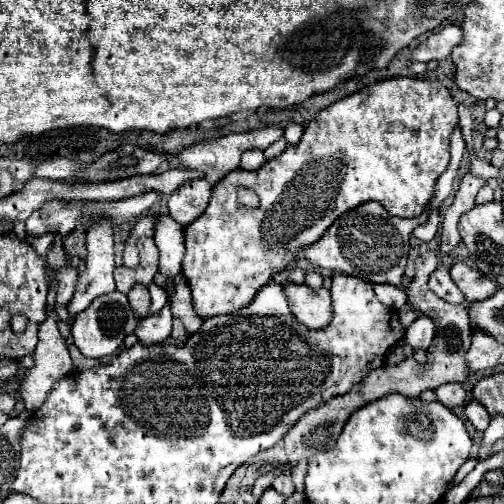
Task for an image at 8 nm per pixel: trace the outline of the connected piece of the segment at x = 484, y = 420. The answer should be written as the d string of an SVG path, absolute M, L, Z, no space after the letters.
M475 399L467 403L465 414L472 425L480 432L486 430L491 420L486 409Z

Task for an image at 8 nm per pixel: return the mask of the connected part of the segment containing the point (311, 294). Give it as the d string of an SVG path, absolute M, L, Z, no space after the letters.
M288 284L288 304L292 314L310 330L326 328L332 322L332 296L330 290L312 290L306 284Z

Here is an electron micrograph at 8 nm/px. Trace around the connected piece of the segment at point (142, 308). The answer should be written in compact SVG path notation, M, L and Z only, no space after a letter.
M136 284L130 292L128 292L128 300L130 300L130 306L134 310L134 314L138 318L146 318L150 316L150 294L148 294L148 288Z

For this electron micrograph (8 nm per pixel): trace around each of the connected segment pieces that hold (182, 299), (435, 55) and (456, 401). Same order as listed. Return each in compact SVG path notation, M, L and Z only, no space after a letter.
M182 273L174 281L174 294L169 298L172 315L178 318L190 334L202 326L202 318L192 310L191 290Z
M450 24L446 26L442 32L432 34L424 46L416 48L416 52L412 54L412 60L422 60L422 62L430 62L430 60L444 60L446 56L450 56L450 52L462 42L464 34L462 28Z
M456 382L436 388L436 396L438 396L438 402L442 402L448 408L456 408L466 402L466 390L462 384L456 384Z

